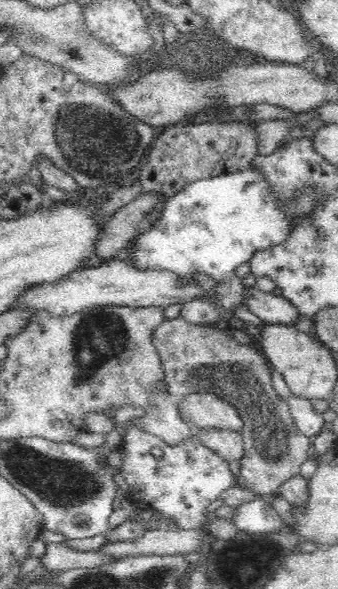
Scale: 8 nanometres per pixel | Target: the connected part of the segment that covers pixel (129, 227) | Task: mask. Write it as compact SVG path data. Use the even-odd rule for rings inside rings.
M141 194L133 202L123 205L117 212L105 221L98 232L95 241L95 252L105 262L113 260L127 243L139 232L141 222L149 211L160 209L165 202L161 195Z

